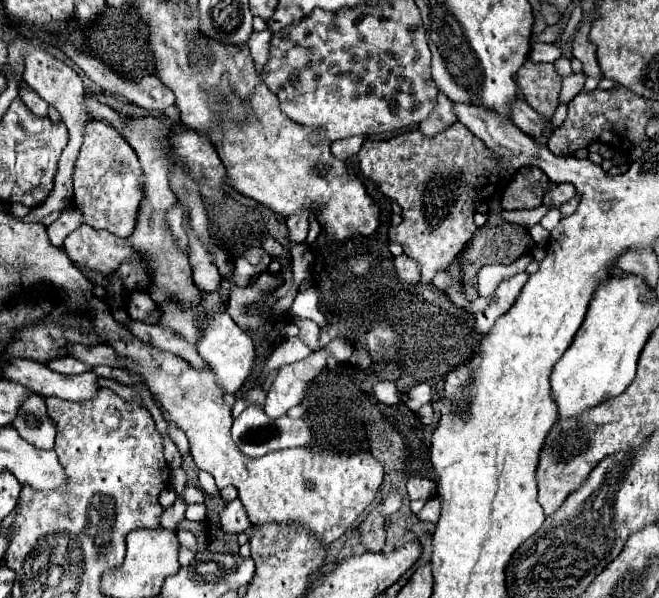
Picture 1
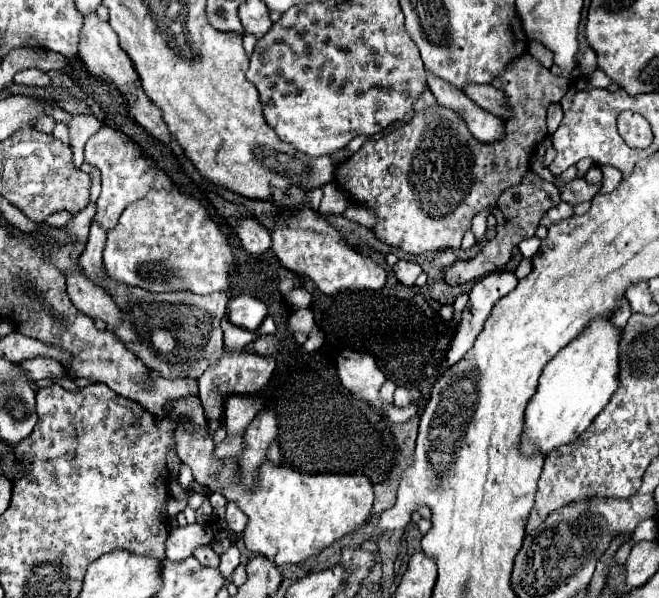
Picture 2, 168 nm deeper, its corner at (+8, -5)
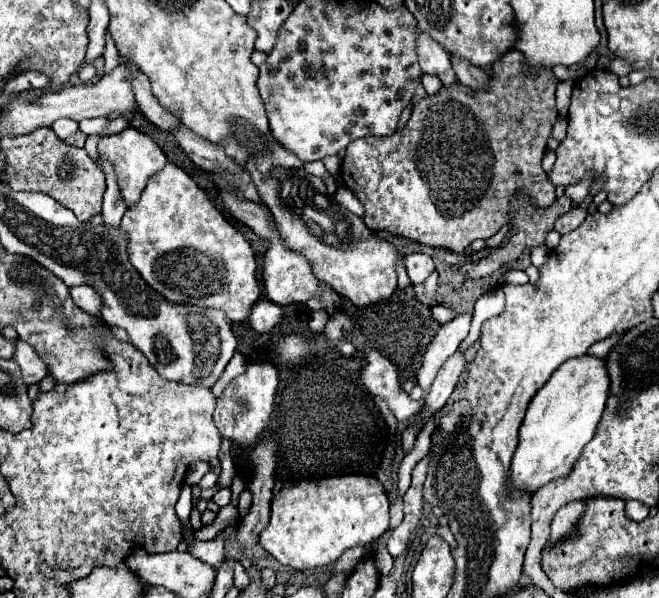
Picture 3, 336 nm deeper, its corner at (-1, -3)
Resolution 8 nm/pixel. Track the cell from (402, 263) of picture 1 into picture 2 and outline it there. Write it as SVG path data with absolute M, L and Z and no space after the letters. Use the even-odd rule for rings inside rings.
M398 261L394 265L394 273L396 273L396 277L398 277L398 281L402 285L410 287L418 279L418 275L422 273L422 267L418 263L414 263L414 261Z

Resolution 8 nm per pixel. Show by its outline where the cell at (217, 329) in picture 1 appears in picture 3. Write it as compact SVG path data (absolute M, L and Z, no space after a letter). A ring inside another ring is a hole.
M253 363L247 367L245 373L235 377L223 391L223 395L217 399L217 409L215 409L215 427L219 429L221 437L243 445L243 447L253 447L257 441L263 437L269 417L273 413L273 403L275 403L275 391L277 391L277 369L271 363Z

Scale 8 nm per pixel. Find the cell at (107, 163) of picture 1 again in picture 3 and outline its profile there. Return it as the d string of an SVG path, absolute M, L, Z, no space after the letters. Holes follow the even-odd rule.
M127 127L125 131L121 131L117 135L101 137L99 151L103 151L107 155L107 159L111 159L111 163L113 163L117 179L119 179L119 189L121 189L121 195L123 195L127 207L131 207L139 201L141 191L147 185L147 179L155 171L159 171L159 167L163 167L163 163L167 163L167 157L161 151L161 147L153 139L149 139L145 133L137 131L135 127Z

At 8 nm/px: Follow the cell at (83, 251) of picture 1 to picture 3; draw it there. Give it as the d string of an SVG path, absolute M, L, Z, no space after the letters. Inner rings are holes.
M167 163L151 175L141 199L125 211L121 227L129 235L131 265L167 301L221 309L233 323L249 317L261 295L255 253L183 169Z

